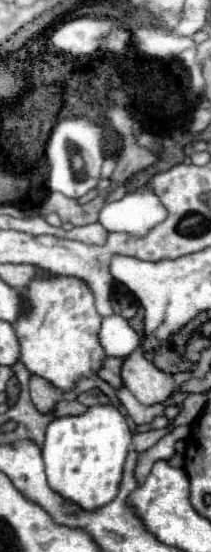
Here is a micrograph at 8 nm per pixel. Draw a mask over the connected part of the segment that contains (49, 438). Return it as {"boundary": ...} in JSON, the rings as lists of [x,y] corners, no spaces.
{"boundary":[[[113,404],[89,406],[79,416],[55,418],[45,432],[43,460],[49,486],[65,500],[79,504],[83,510],[105,506],[117,496],[123,464],[131,444],[131,430],[125,416]]]}

